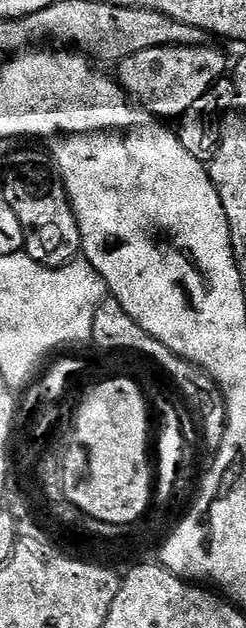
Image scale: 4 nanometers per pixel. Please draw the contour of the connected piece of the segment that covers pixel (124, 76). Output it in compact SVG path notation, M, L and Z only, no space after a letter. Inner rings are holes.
M212 45L202 47L154 47L118 64L118 82L124 92L148 115L160 121L178 120L214 83L224 78L227 59Z

